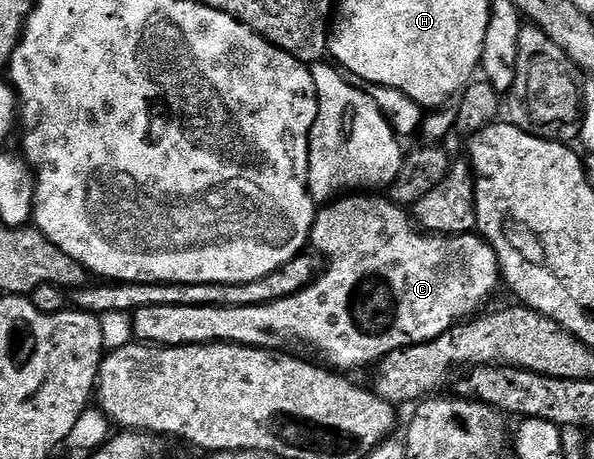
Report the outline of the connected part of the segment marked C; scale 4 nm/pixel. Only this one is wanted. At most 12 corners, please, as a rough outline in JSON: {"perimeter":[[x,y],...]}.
{"perimeter":[[382,195],[319,208],[330,260],[276,303],[135,309],[134,341],[299,341],[377,366],[500,285],[481,236],[427,235]]}

